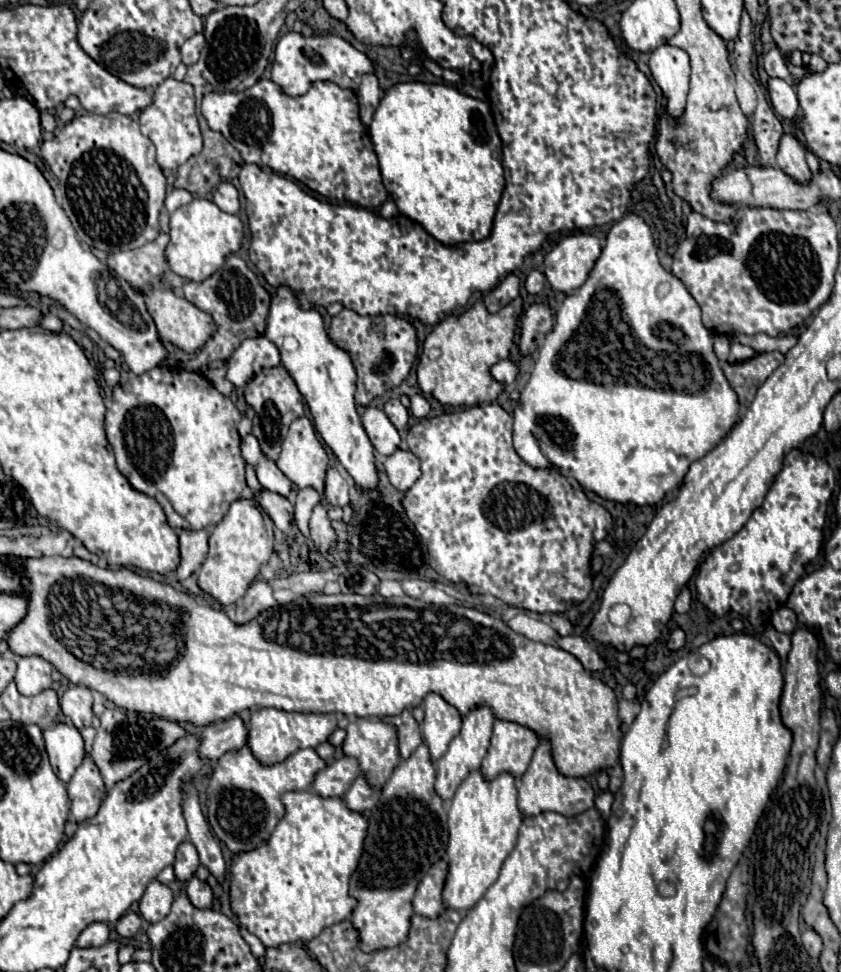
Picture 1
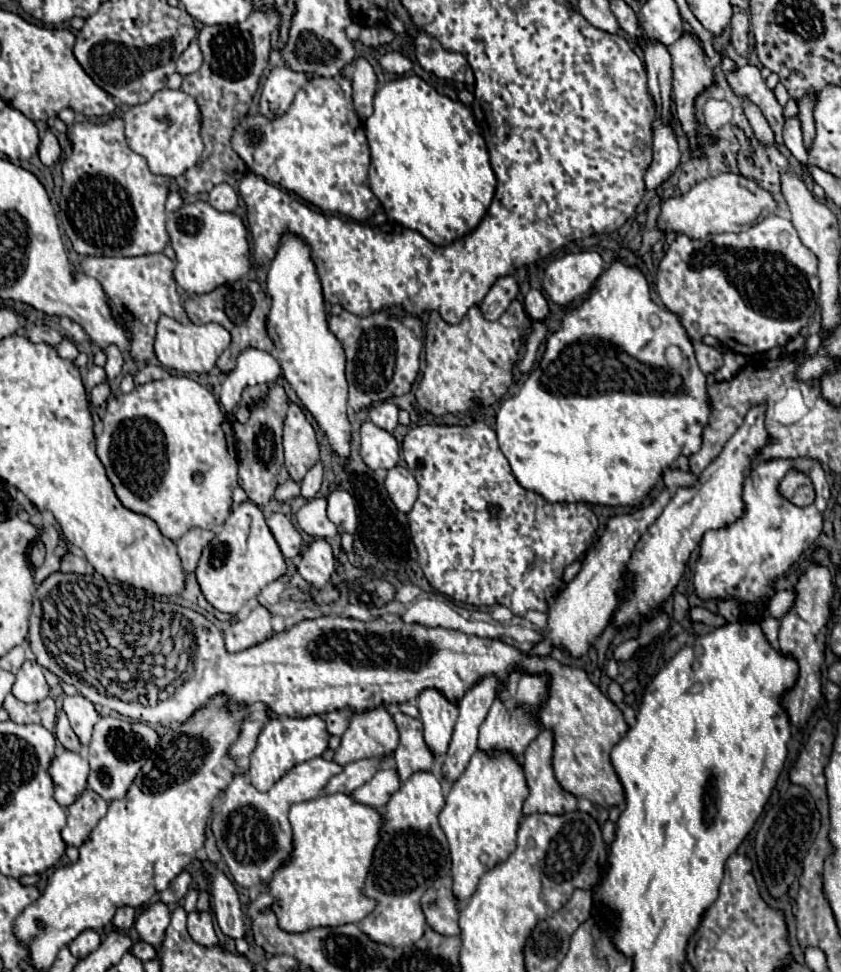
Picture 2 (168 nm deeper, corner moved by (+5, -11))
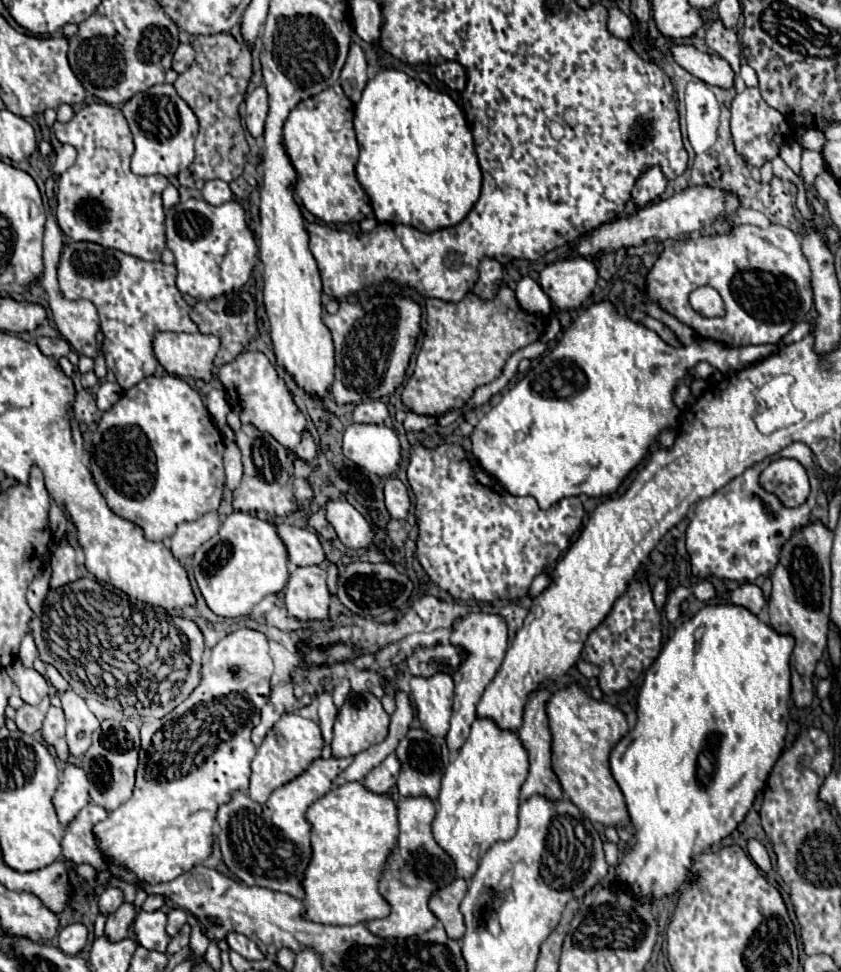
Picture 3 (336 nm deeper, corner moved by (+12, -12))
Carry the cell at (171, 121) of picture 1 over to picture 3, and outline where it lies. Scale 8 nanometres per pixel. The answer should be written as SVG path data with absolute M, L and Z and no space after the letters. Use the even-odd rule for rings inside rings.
M156 84L146 92L136 94L122 106L122 112L134 134L136 150L132 156L132 172L140 176L176 176L192 164L198 120L192 108L176 94L172 84Z

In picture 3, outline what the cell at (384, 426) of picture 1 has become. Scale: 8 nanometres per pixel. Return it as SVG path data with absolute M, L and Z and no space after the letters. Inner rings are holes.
M352 422L344 432L342 450L354 464L378 476L392 476L402 460L398 436L384 424Z

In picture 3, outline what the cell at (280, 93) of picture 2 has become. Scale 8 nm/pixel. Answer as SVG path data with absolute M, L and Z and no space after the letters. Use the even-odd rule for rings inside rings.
M260 86L246 96L246 128L254 138L262 136L264 132L266 114L268 114L268 92L264 90L264 86Z

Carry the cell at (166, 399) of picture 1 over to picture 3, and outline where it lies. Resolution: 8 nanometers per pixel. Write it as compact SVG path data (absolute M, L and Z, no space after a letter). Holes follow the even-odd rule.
M150 376L126 390L122 398L102 414L92 444L90 470L100 494L114 514L140 526L148 540L160 542L164 536L172 536L180 522L198 520L204 512L220 506L224 466L218 450L222 450L222 436L212 424L198 392L176 376Z

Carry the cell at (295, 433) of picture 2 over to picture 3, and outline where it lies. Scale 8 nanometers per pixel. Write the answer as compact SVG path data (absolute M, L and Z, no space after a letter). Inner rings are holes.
M242 352L232 362L220 368L218 378L224 384L224 388L230 388L230 384L234 384L242 424L254 424L258 430L272 434L286 448L288 454L294 454L296 444L300 442L300 432L306 428L306 418L292 400L292 394L286 382L278 376L274 364L262 352Z

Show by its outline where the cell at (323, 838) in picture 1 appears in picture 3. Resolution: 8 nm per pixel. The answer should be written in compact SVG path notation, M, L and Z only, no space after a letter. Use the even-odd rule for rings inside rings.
M346 782L336 786L308 808L306 818L312 824L312 864L304 876L304 906L308 920L320 924L358 924L374 918L386 918L390 914L388 902L378 892L378 882L384 862L398 842L396 812L398 808L390 794L376 794L362 782Z

